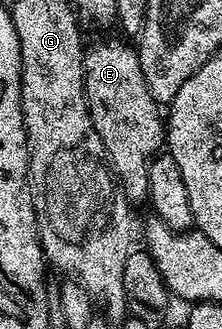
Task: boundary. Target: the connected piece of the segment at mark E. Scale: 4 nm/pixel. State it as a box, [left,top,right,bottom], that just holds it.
[83,39,165,206]

